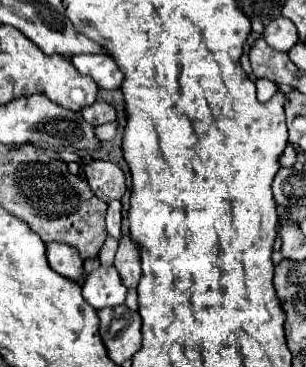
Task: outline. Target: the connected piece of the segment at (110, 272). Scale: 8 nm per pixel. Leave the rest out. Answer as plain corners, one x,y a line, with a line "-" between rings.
101,266
87,274
83,282
83,298
97,310
105,306
119,306
125,302
127,286
123,286
117,268

